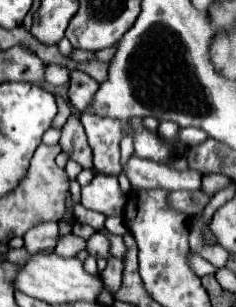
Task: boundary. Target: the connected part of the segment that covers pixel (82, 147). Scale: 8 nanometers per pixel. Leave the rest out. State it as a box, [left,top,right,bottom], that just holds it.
[60,116,92,168]

